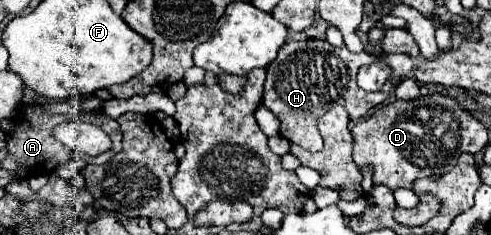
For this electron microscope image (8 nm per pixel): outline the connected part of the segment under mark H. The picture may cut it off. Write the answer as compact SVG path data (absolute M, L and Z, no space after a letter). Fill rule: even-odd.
M306 39L306 41L290 41L284 43L278 51L278 57L268 65L268 77L266 77L266 95L264 95L264 105L280 119L280 135L286 137L288 141L308 149L308 151L320 151L322 149L322 137L316 127L316 117L320 117L326 107L332 103L344 105L346 111L350 113L352 121L358 121L364 117L372 107L380 105L388 93L390 87L396 81L394 73L404 73L410 75L414 69L410 55L386 55L386 57L376 57L370 53L352 53L346 47L334 47L326 39ZM382 59L392 67L392 77L384 85L384 89L370 93L358 87L356 83L356 73L362 65L370 65L374 61Z

